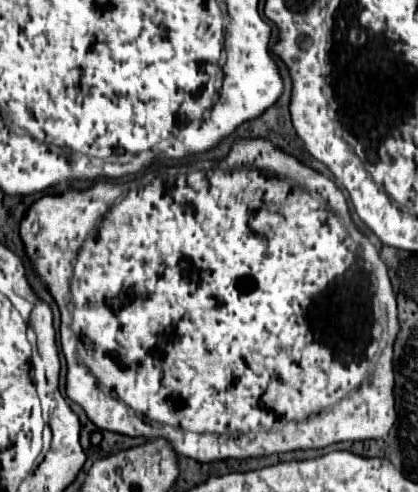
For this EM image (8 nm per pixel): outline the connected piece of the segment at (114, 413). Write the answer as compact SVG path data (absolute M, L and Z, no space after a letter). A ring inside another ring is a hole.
M267 140L235 142L229 158L219 162L215 170L195 170L193 172L193 164L185 168L175 166L175 168L163 168L157 172L149 172L133 180L125 188L123 184L99 182L93 188L83 190L83 192L71 190L61 196L39 198L27 210L25 218L21 220L19 232L25 242L25 252L31 258L37 274L43 278L51 296L59 304L61 350L68 366L67 396L73 402L81 404L89 420L103 430L121 432L129 436L143 436L143 438L163 436L175 446L175 450L181 456L195 458L201 462L225 460L225 458L251 458L251 456L265 456L265 454L275 454L275 452L289 452L289 450L323 448L323 446L345 442L345 440L383 438L395 422L391 360L394 358L393 346L397 332L400 330L396 296L388 275L388 268L382 262L375 262L372 272L371 268L361 268L361 284L359 284L359 268L355 266L355 242L349 238L339 218L329 210L329 207L340 219L343 219L343 226L347 226L347 232L351 234L351 238L355 238L355 242L365 246L363 254L367 254L367 250L371 250L371 244L353 226L349 218L347 198L337 188L334 180L325 175L319 175L319 172L313 172L304 164L299 164L295 158L279 152ZM307 191L324 202L311 198ZM367 290L372 290L372 299L367 298ZM373 341L378 342L381 350L373 348L375 346ZM349 396L353 398L353 414L351 412L339 414L339 402L343 400L347 404L345 398Z

